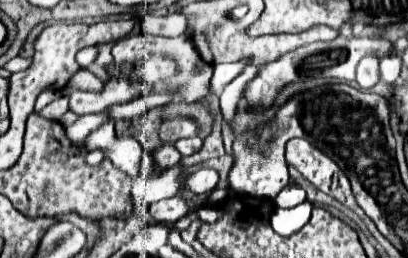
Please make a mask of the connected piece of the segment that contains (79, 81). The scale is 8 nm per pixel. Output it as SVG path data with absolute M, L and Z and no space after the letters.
M80 70L68 84L68 88L80 88L80 90L88 90L88 92L98 92L98 90L102 90L102 86L104 84L88 70Z

